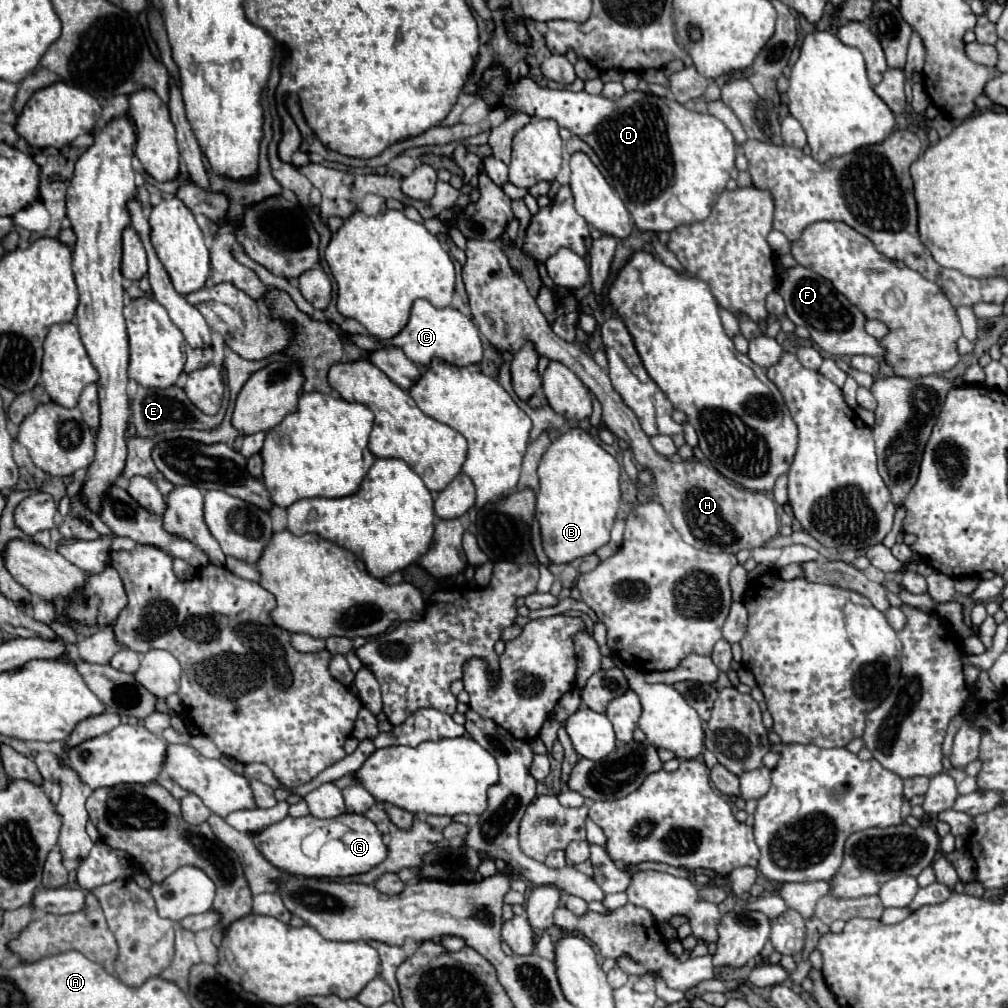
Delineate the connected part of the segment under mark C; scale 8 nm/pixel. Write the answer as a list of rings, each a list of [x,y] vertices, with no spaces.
[[[426,300],[414,302],[408,324],[404,326],[404,330],[398,336],[390,338],[388,342],[372,338],[372,336],[360,336],[360,334],[350,336],[348,342],[356,344],[358,348],[362,348],[366,352],[374,352],[384,346],[396,346],[418,366],[428,366],[434,358],[440,358],[454,366],[470,366],[470,364],[478,364],[482,360],[482,342],[480,342],[480,332],[478,332],[478,326],[474,324],[474,320],[452,308],[434,308]]]

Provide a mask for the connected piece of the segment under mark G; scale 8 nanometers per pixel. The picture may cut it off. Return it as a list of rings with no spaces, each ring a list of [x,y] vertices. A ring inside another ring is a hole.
[[[342,814],[332,820],[318,820],[314,816],[302,816],[302,818],[286,816],[282,822],[272,824],[268,828],[264,828],[262,832],[258,832],[254,836],[254,844],[264,854],[264,858],[270,864],[274,864],[278,870],[290,872],[296,876],[308,876],[308,878],[312,878],[312,876],[344,878],[344,876],[364,874],[364,872],[372,870],[374,866],[378,866],[388,856],[388,848],[384,844],[382,832],[378,830],[378,826],[372,820],[368,820],[362,814]],[[334,822],[342,824],[342,834],[338,834],[336,838],[328,836],[324,846],[320,844],[314,852],[308,852],[304,848],[304,842],[308,838],[312,838],[312,834],[316,834],[322,828],[332,826]]]

